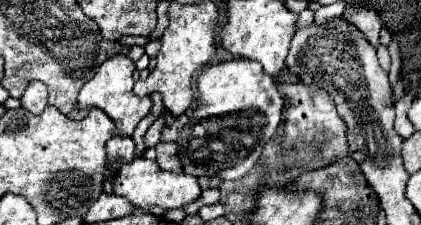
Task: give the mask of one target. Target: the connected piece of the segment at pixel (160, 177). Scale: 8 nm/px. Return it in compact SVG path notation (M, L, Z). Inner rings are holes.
M136 157L132 163L120 165L118 175L114 177L114 193L126 197L132 205L142 207L142 209L148 209L152 205L158 205L162 209L174 209L174 207L182 207L182 205L198 199L202 191L194 177L190 177L186 173L164 171L156 165L156 161Z

